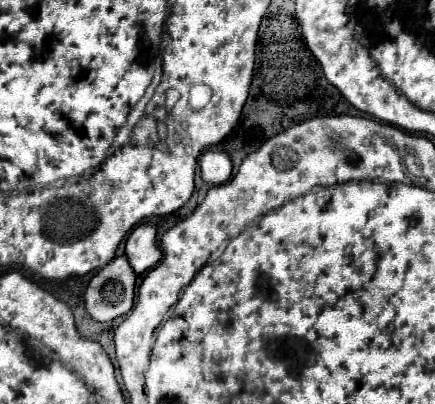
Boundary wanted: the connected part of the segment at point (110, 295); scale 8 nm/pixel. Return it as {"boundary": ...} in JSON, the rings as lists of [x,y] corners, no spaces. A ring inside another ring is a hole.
{"boundary":[[[126,256],[112,258],[90,280],[84,302],[86,312],[98,322],[110,322],[130,312],[134,304],[136,274]]]}

